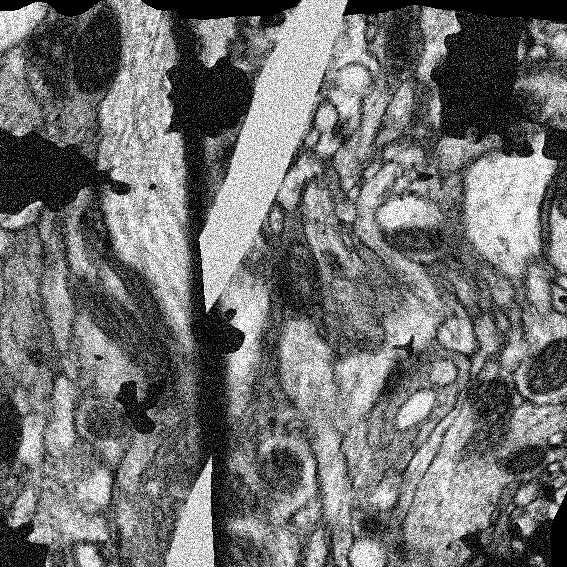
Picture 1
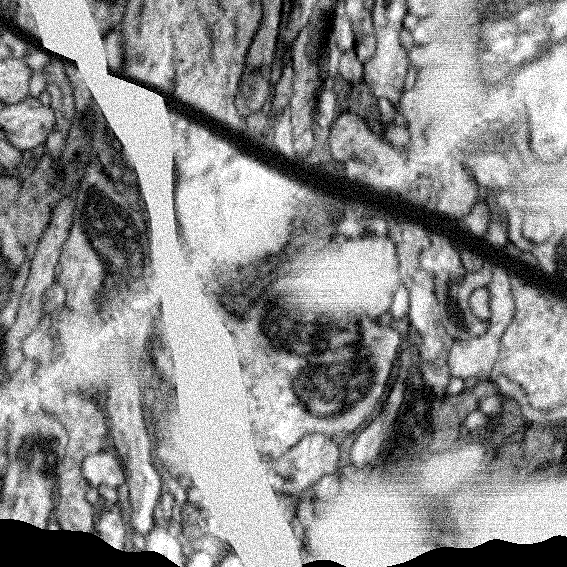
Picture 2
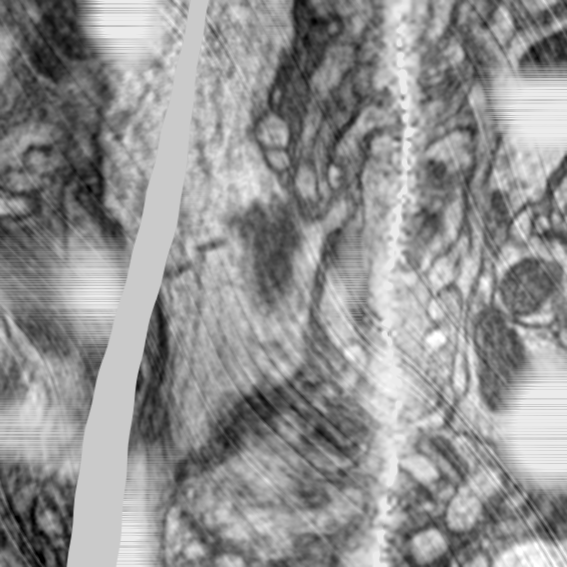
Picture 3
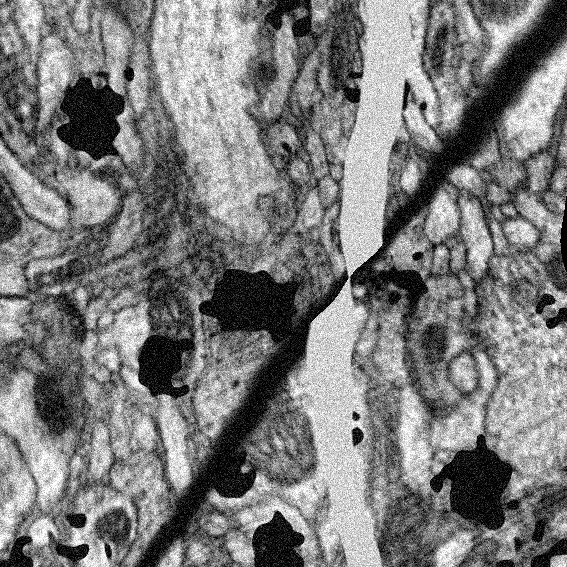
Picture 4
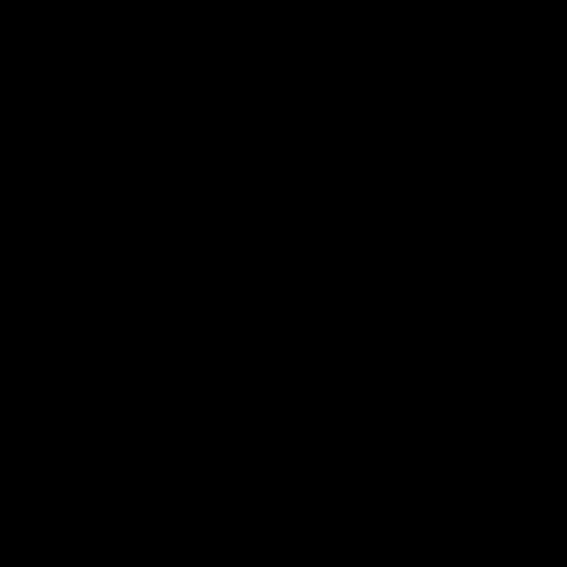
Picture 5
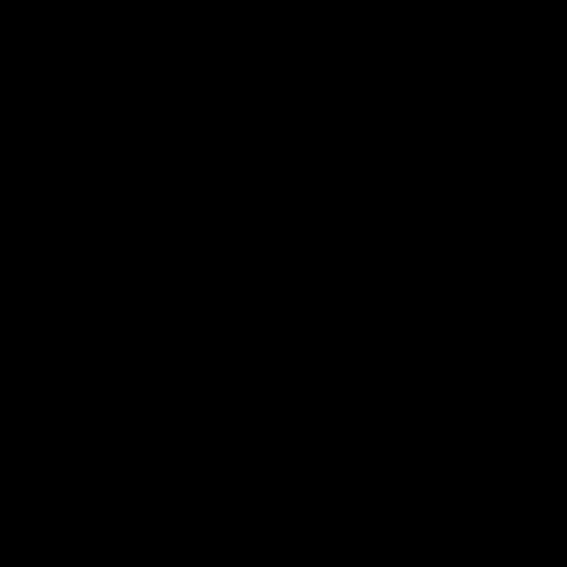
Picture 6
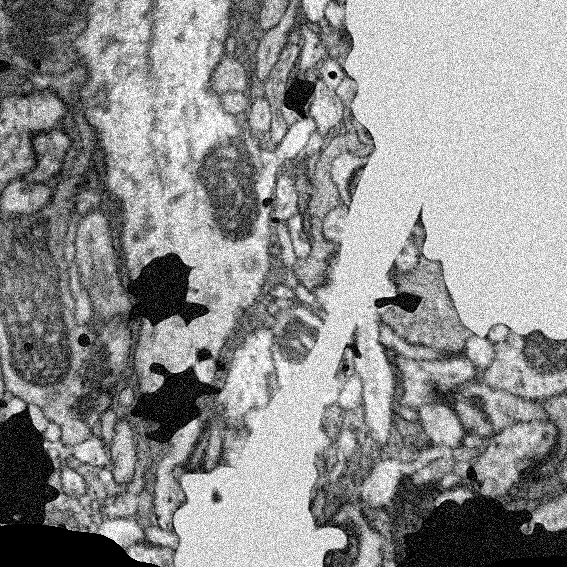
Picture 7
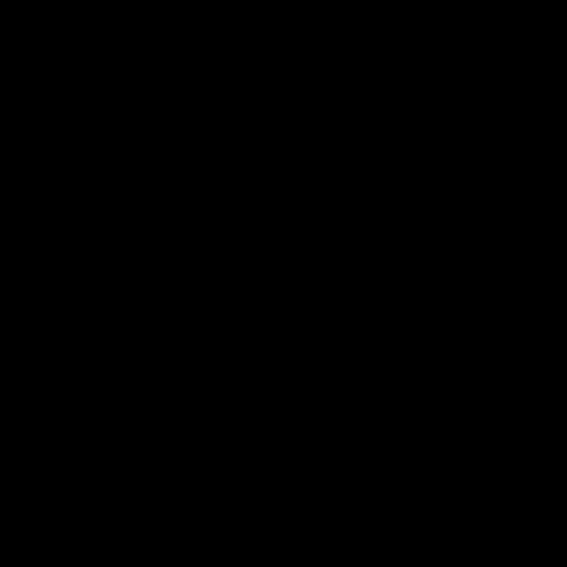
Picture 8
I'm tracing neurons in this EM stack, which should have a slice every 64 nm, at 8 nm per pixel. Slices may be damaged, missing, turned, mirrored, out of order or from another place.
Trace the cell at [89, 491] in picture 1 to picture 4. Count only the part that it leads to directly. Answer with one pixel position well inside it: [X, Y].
[144, 431]

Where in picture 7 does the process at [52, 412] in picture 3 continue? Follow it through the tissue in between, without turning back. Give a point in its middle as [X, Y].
[53, 433]

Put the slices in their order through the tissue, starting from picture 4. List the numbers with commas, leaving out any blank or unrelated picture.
4, 2, 1, 3, 7

